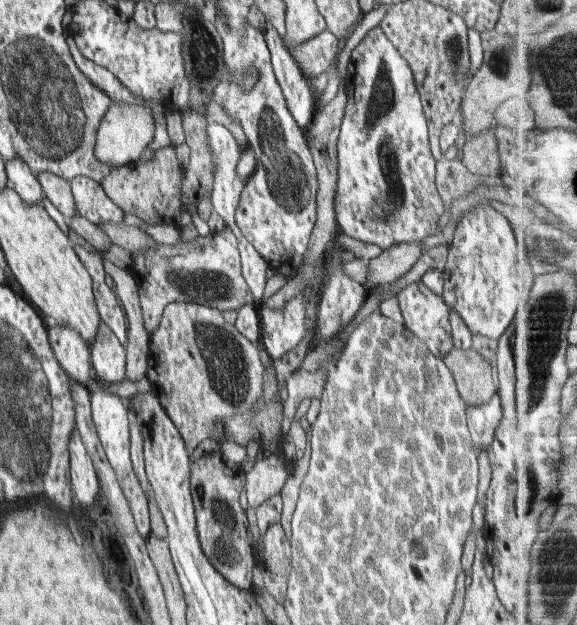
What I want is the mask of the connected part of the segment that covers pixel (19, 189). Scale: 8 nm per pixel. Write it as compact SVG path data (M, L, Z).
M14 157L5 161L8 188L12 188L26 204L41 204L43 189L36 178L36 173L22 157Z

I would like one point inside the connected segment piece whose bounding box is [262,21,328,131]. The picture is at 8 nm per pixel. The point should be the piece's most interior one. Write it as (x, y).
(300, 94)

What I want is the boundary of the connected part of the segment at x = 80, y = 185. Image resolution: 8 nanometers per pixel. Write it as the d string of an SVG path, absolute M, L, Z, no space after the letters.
M75 177L69 183L77 215L95 225L123 223L124 212L106 196L100 183L87 177Z

